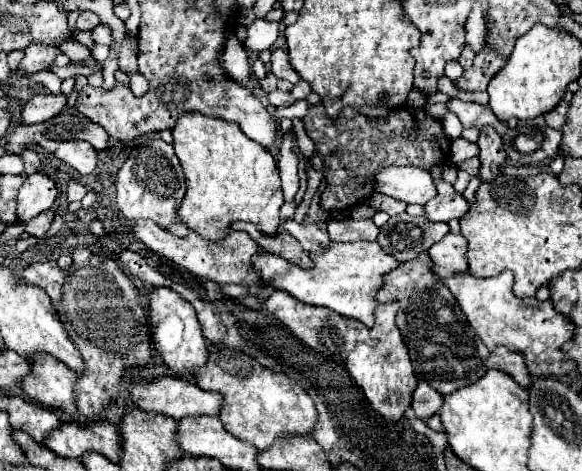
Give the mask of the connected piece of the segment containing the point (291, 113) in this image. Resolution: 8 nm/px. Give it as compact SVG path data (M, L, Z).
M302 99L302 101L296 101L294 105L290 105L290 107L286 107L286 109L276 109L276 117L304 117L304 113L308 111L308 107L310 107L310 103L306 101L306 99Z

